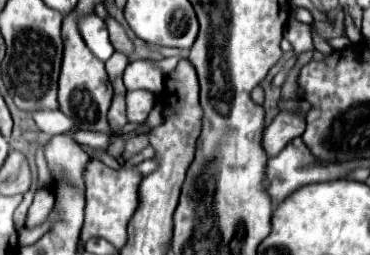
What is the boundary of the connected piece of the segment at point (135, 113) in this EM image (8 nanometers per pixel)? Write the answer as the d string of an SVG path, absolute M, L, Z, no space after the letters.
M145 89L127 91L127 119L129 123L143 123L155 105L155 95Z

